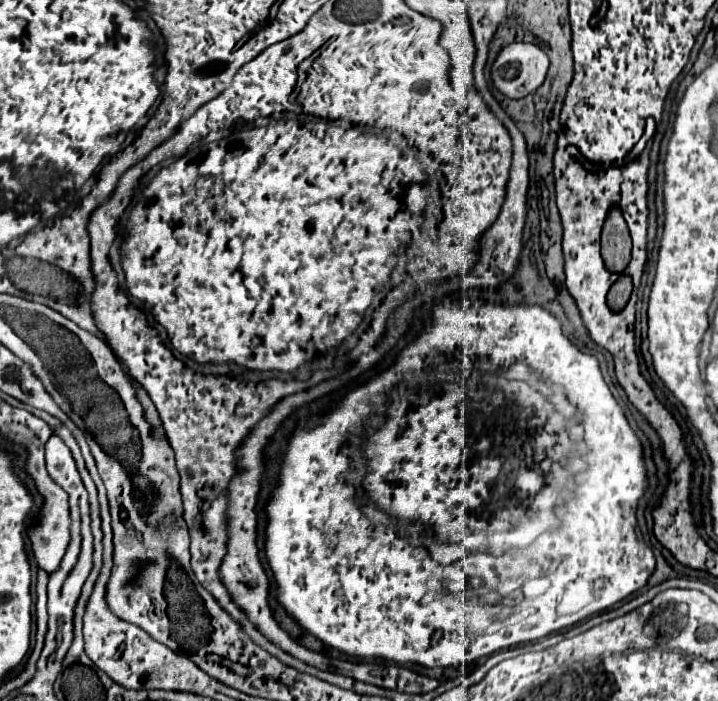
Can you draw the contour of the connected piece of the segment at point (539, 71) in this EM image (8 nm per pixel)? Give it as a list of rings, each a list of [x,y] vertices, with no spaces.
[[[514,42],[506,46],[492,64],[490,78],[502,94],[520,94],[508,98],[524,98],[546,80],[550,60],[536,44]]]

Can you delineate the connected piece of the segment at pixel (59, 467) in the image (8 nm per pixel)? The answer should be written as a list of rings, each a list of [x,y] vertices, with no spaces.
[[[56,434],[46,442],[46,466],[52,480],[60,484],[70,498],[80,500],[80,494],[84,492],[84,490],[78,490],[78,482],[82,482],[80,474],[76,470],[74,458],[68,446]]]

